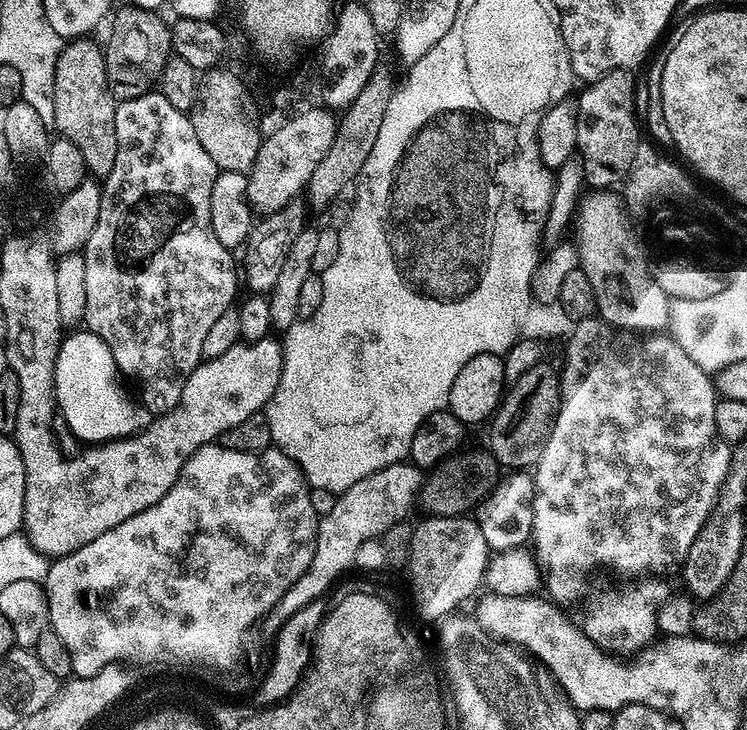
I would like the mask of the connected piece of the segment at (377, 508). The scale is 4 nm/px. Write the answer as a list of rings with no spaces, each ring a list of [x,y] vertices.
[[[401,462],[391,464],[366,478],[362,482],[354,482],[345,492],[339,493],[331,501],[329,510],[319,517],[316,526],[316,549],[314,558],[310,558],[310,566],[278,598],[278,602],[262,621],[262,629],[269,638],[275,637],[280,627],[283,626],[292,614],[302,610],[310,602],[321,599],[323,593],[343,574],[347,568],[351,569],[355,562],[355,554],[358,546],[366,539],[380,538],[390,526],[400,521],[409,519],[408,511],[412,508],[412,503],[421,499],[421,489],[425,483],[425,473],[411,462]]]

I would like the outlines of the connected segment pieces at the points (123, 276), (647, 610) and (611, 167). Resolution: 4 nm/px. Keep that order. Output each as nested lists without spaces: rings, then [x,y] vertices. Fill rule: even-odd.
[[[153,90],[142,94],[138,98],[130,98],[117,103],[116,113],[114,114],[114,134],[118,134],[118,155],[114,158],[114,170],[110,170],[108,176],[103,177],[100,193],[102,194],[102,210],[98,210],[98,223],[94,225],[94,234],[90,234],[90,238],[83,246],[84,261],[86,262],[86,314],[83,323],[86,325],[87,331],[92,332],[98,338],[102,338],[102,342],[106,342],[106,346],[110,346],[110,354],[114,358],[116,367],[121,377],[129,376],[136,383],[136,388],[140,391],[138,395],[139,403],[152,411],[153,417],[165,416],[170,410],[174,410],[174,406],[178,406],[178,402],[182,398],[182,386],[186,386],[186,378],[190,378],[190,374],[199,365],[204,351],[202,350],[202,342],[206,338],[206,334],[210,330],[210,326],[214,326],[214,322],[218,322],[218,317],[222,315],[227,308],[233,307],[232,299],[236,296],[236,272],[238,276],[238,264],[232,261],[233,253],[226,246],[222,246],[222,242],[218,242],[218,238],[214,238],[214,230],[210,226],[210,194],[214,190],[214,182],[216,181],[217,166],[214,158],[210,158],[210,154],[206,154],[206,149],[202,146],[202,142],[198,142],[198,134],[194,134],[194,126],[192,125],[192,117],[182,110],[174,110],[174,106],[170,106],[170,102],[166,102],[166,98],[158,90]]]
[[[648,578],[637,584],[640,585],[636,588],[636,596],[598,601],[588,624],[583,625],[584,632],[602,651],[617,658],[628,658],[633,654],[643,653],[657,639],[655,636],[658,636],[660,608],[670,599],[670,592],[664,585],[667,583],[663,579]],[[631,652],[636,653],[631,654]]]
[[[627,68],[607,72],[605,76],[599,76],[597,80],[581,87],[584,89],[581,90],[580,97],[575,97],[578,126],[576,151],[584,168],[584,183],[589,189],[608,190],[611,189],[608,188],[611,184],[619,185],[627,177],[628,171],[634,167],[636,154],[641,151],[642,128],[638,123],[638,84],[637,81],[636,84],[632,81],[632,76],[633,73]]]

